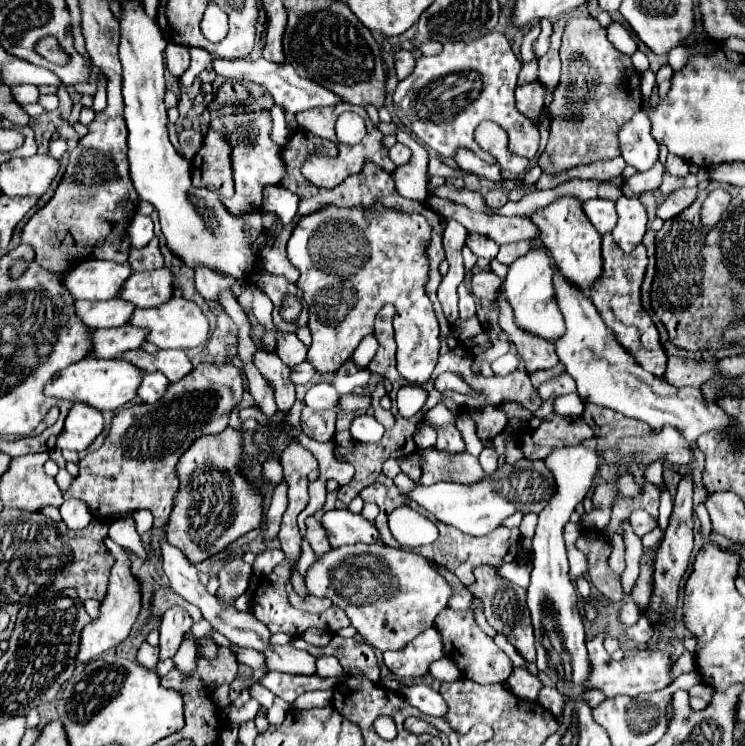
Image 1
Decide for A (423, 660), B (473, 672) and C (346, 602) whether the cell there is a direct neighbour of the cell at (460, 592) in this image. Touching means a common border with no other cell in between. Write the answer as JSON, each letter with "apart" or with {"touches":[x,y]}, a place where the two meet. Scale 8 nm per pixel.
{"A":"apart","B":{"touches":[457,609]},"C":{"touches":[448,583]}}

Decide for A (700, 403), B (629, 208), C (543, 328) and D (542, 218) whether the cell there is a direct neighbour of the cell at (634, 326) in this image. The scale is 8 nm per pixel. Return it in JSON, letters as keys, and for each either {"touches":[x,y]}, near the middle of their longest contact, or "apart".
{"A":{"touches":[618,338]},"B":{"touches":[620,248]},"C":"apart","D":{"touches":[600,265]}}

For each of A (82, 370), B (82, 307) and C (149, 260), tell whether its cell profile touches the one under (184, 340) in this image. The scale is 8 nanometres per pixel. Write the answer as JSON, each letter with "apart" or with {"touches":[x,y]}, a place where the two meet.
{"A":"apart","B":{"touches":[132,315]},"C":"apart"}

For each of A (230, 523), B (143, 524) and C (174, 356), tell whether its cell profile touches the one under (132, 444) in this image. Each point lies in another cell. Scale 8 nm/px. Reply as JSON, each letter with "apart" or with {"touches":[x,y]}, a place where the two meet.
{"A":{"touches":[178,463]},"B":{"touches":[147,510]},"C":{"touches":[184,376]}}

